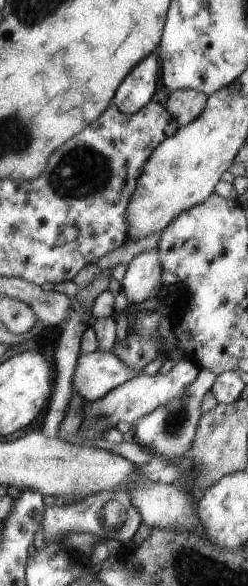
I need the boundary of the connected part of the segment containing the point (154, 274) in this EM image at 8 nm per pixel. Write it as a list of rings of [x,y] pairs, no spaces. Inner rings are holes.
[[[157,249],[144,251],[132,259],[125,276],[119,281],[129,305],[157,298],[164,284],[161,278],[163,270]]]

